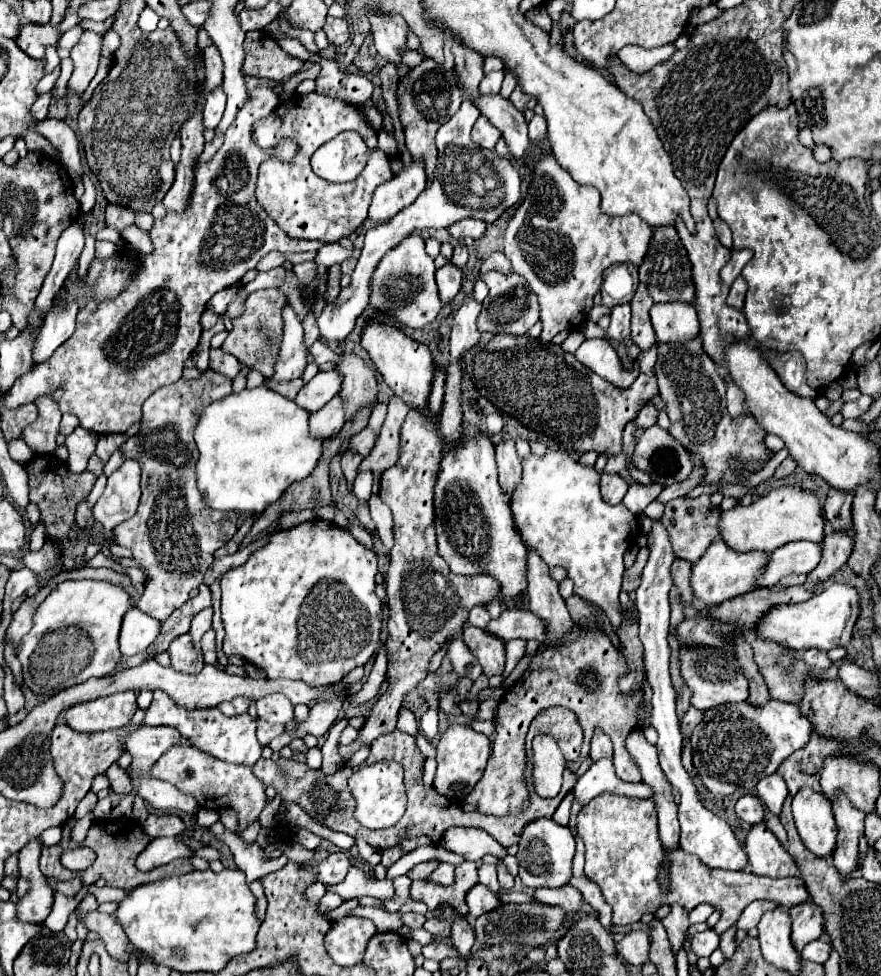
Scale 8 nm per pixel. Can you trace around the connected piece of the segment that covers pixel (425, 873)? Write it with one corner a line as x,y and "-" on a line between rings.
438,860
422,862
422,864
414,866
414,868
408,872
408,876
410,876
410,880
424,880
424,878
428,878
428,876
438,868
438,864
440,864

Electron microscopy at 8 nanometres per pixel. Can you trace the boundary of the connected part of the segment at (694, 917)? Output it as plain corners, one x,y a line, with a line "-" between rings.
700,904
690,912
690,922
696,924
696,922
706,922
708,916
714,912
714,908
710,904

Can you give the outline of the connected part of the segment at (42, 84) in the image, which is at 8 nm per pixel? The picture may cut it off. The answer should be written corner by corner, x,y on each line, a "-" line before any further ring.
60,66
58,68
55,68
52,73
45,74
40,82
38,82
36,87
36,93
38,96
46,93
47,91
51,91
52,88
55,86
55,83
57,79
60,76

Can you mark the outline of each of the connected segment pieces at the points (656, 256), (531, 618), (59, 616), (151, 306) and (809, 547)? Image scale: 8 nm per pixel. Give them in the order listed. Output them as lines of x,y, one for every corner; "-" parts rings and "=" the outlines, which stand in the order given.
674,226
654,228
654,240
652,240
648,254
642,262
642,266
638,268
638,272
640,272
640,282
644,282
648,286
648,292
654,298
654,302
674,302
674,300
692,302
694,300
694,282
692,282
690,260
688,260
688,254
686,254
=
528,608
504,610
498,620
492,620
486,626
486,630
502,640
524,638
524,640
544,642
546,634
550,634
550,630
546,630
546,622
542,622
542,618
538,618
=
66,580
60,582
48,598
38,606
34,616
32,630
22,638
22,644
18,648
18,660
22,662
24,670
24,684
36,694
36,696
54,696
70,686
82,684
92,676
108,676
116,670
118,662
128,656
138,654
140,650
146,650
156,636
160,634
160,624
156,618
150,618
142,614
138,608
130,608
128,594
106,580
=
258,86
248,94
246,106
238,112
236,120
228,128
224,136
222,148
214,154
214,158
202,164
194,174
194,186
188,198
188,206
184,212
166,210
164,218
156,218
152,230
148,232
152,238
154,252
142,254
132,244
124,244
118,254
128,258
138,258
138,270
134,278
126,284
126,290
118,294
118,298
110,298
110,302
86,302
80,308
76,318
74,334
52,354
50,360
42,366
34,366
28,374
20,376
14,386
6,394
6,406
16,408
26,402
34,402
38,394
52,394
60,384
64,394
60,398
60,410
78,416
80,424
86,430
96,434
108,432
126,432
132,424
142,418
142,402
160,386
174,384
182,378
184,362
192,356
198,346
202,326
200,316
210,302
210,298
226,290
242,280
242,276
256,268
256,264
272,250
278,252
304,252
318,250
322,242
310,240
294,240
288,238
276,222
258,206
254,188
258,166
264,162
264,150
254,144
252,126
262,116
268,116
278,106
278,96
272,88
=
790,542
780,546
770,556
766,572
758,580
756,587
770,587
777,584
780,579
790,574
810,574
818,562
822,560
822,546
816,542

